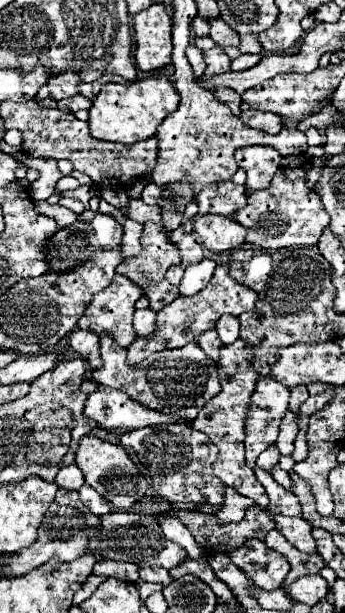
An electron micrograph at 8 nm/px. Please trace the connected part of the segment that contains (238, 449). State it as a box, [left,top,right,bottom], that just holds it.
[193,339,265,509]

